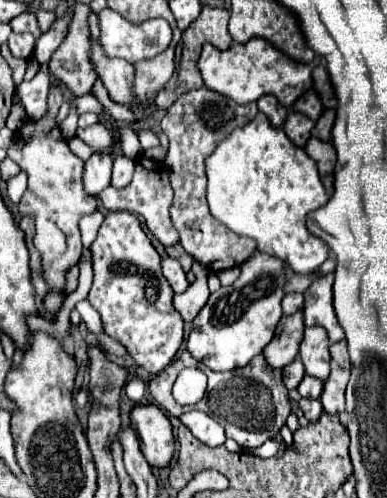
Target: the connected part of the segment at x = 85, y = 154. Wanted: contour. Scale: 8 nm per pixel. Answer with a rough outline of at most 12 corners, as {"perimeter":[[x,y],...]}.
{"perimeter":[[78,137],[68,141],[71,151],[84,162],[94,153]]}

